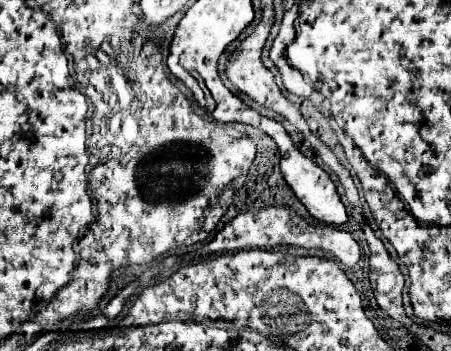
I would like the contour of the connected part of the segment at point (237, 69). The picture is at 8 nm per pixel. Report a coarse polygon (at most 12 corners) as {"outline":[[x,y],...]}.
{"outline":[[263,34],[247,36],[227,56],[229,82],[307,138],[333,172],[335,154],[319,142],[261,62]]}

